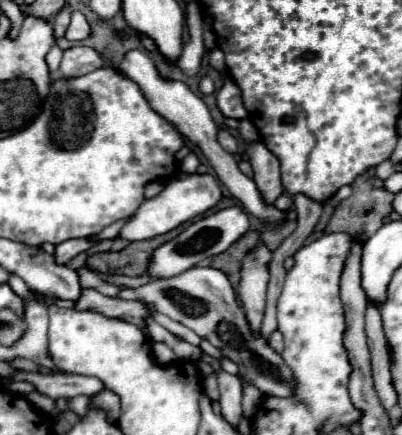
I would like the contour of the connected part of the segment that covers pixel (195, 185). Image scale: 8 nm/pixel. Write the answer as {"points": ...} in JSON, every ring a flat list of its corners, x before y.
{"points":[[193,173,193,175,185,175,183,179,171,179,157,197,143,201,143,205,137,209,133,219,121,229,121,237,129,241,141,241,141,239,151,239,151,237,169,233,179,225,191,221,193,217,203,215,205,211,215,207,221,201,221,197,223,197,221,187,215,181,215,177,209,173,205,175]]}

